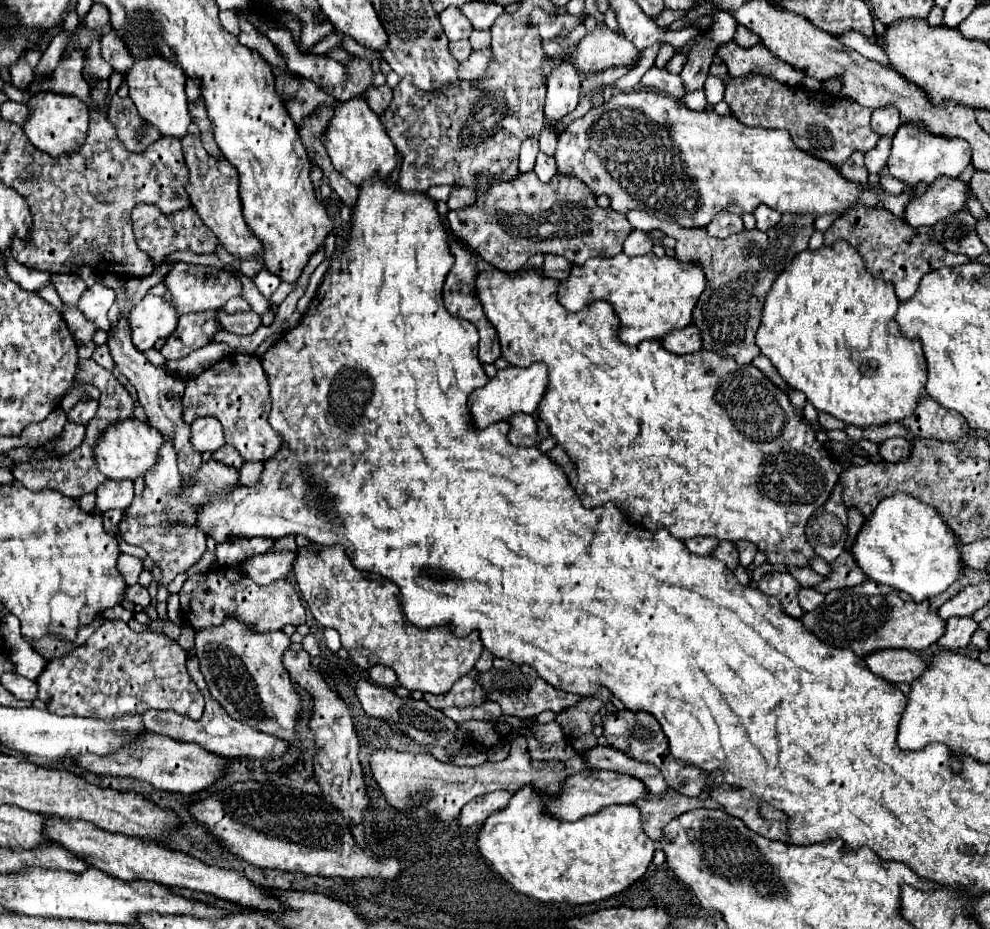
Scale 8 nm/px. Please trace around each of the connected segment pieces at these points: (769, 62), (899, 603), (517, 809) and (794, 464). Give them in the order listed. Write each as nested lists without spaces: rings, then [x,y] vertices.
[[[730,42],[718,50],[718,56],[728,66],[730,76],[746,76],[750,72],[772,76],[782,84],[800,86],[804,74],[800,70],[794,70],[784,60],[780,62],[770,50],[762,48],[762,44],[756,44],[752,48],[740,48],[736,42]]]
[[[864,580],[854,588],[832,590],[822,608],[806,612],[802,622],[826,644],[850,648],[860,658],[884,648],[926,650],[946,630],[946,620],[938,616],[938,610],[930,608],[930,600],[914,602],[910,596],[906,596],[906,592],[894,592],[894,588],[874,584],[872,580]]]
[[[522,788],[522,792],[516,792],[512,796],[510,804],[502,812],[496,812],[490,816],[490,820],[486,820],[478,836],[480,854],[490,860],[502,878],[510,882],[518,892],[542,902],[568,902],[572,906],[578,906],[620,894],[644,876],[656,848],[644,832],[640,810],[634,804],[606,806],[600,810],[600,814],[584,816],[576,822],[560,822],[542,812],[544,802],[546,800],[532,788]]]
[[[490,270],[480,272],[476,278],[476,296],[484,306],[484,314],[494,324],[502,348],[502,358],[510,364],[534,364],[544,362],[548,366],[548,388],[538,404],[538,418],[548,426],[550,436],[556,444],[568,454],[568,458],[576,464],[578,484],[576,494],[584,508],[598,508],[612,502],[634,526],[641,526],[648,530],[658,526],[658,522],[670,530],[672,536],[686,542],[696,536],[716,536],[720,540],[748,540],[758,546],[758,550],[766,552],[770,564],[786,564],[786,566],[808,566],[808,560],[814,556],[814,550],[804,540],[804,528],[810,514],[820,508],[828,498],[842,474],[842,466],[834,460],[834,456],[816,440],[814,428],[800,416],[800,412],[792,406],[786,392],[776,388],[756,366],[746,364],[740,366],[732,356],[720,356],[716,352],[700,350],[694,354],[678,356],[668,352],[658,340],[644,340],[638,346],[628,346],[620,342],[618,330],[620,322],[612,310],[610,302],[594,302],[590,308],[582,312],[568,312],[558,302],[558,280],[546,278],[536,270],[510,274],[504,270]]]

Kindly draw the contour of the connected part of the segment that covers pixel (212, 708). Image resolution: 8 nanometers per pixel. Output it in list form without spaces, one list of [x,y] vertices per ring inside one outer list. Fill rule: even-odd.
[[[188,654],[186,668],[188,668],[188,674],[192,676],[192,680],[196,682],[196,686],[200,688],[200,692],[204,694],[204,700],[206,700],[206,708],[204,708],[202,718],[194,722],[194,720],[190,720],[186,716],[174,714],[174,712],[148,710],[146,714],[142,714],[142,722],[144,722],[148,732],[164,734],[164,736],[170,736],[170,738],[174,738],[178,742],[196,742],[204,750],[208,750],[212,754],[218,754],[218,756],[224,756],[224,758],[240,758],[240,756],[266,758],[266,756],[280,756],[282,752],[286,752],[286,742],[284,740],[278,740],[276,736],[270,736],[270,734],[264,734],[264,732],[256,732],[248,724],[242,724],[242,722],[238,722],[238,720],[234,720],[234,718],[230,718],[226,714],[226,710],[210,696],[208,686],[204,682],[204,676],[202,676],[202,672],[198,668],[198,658],[194,654]]]

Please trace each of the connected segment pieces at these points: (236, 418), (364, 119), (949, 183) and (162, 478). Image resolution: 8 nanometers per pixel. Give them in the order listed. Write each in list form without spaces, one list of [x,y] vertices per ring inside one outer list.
[[[236,354],[234,364],[220,360],[200,376],[186,382],[182,396],[182,418],[192,424],[196,418],[214,416],[222,422],[226,444],[234,446],[246,462],[270,460],[282,444],[282,436],[268,422],[270,414],[270,384],[256,356]]]
[[[352,96],[346,102],[334,104],[334,116],[326,128],[324,146],[334,168],[356,186],[360,186],[364,180],[370,180],[374,176],[386,180],[396,168],[396,146],[386,134],[378,114],[370,110],[364,96]]]
[[[958,178],[934,180],[922,196],[910,198],[904,208],[904,222],[910,228],[934,226],[938,220],[966,210],[966,196],[972,194],[970,186]]]
[[[164,440],[164,444],[158,450],[158,462],[146,472],[144,478],[146,488],[126,508],[124,518],[120,520],[120,532],[124,542],[142,546],[148,552],[148,556],[160,566],[162,584],[166,586],[174,580],[174,576],[186,572],[192,564],[196,564],[202,558],[202,554],[206,552],[206,536],[202,536],[202,532],[194,528],[192,516],[196,514],[196,508],[176,498],[182,478],[176,466],[174,444],[170,444],[170,440]]]

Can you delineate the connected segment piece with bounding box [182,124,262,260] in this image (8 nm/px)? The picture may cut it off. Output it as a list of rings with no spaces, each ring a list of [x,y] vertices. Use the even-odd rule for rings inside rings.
[[[196,124],[190,126],[188,134],[182,138],[182,150],[184,160],[188,166],[188,184],[184,186],[192,206],[196,208],[202,222],[218,236],[220,244],[234,254],[238,260],[244,258],[260,258],[262,260],[262,242],[254,236],[254,232],[248,228],[244,216],[242,216],[242,204],[240,204],[240,192],[238,192],[238,170],[226,160],[226,158],[214,158],[210,156],[200,142],[200,130]]]

